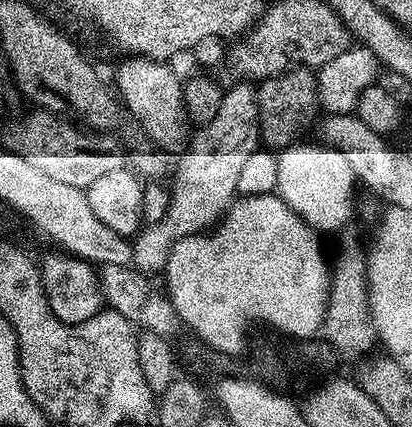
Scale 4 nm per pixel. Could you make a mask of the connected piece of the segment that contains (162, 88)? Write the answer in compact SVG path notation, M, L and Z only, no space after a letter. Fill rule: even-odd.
M129 56L124 60L126 62L117 66L117 86L115 85L120 101L139 123L144 137L154 142L150 142L154 147L165 152L180 151L191 134L190 123L185 117L182 79L177 79L176 72L169 67L172 65L155 58Z

